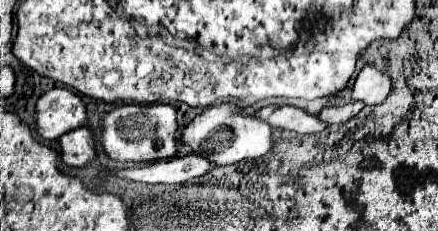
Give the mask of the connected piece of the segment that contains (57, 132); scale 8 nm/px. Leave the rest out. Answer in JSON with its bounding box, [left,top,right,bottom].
[37,87,87,139]

